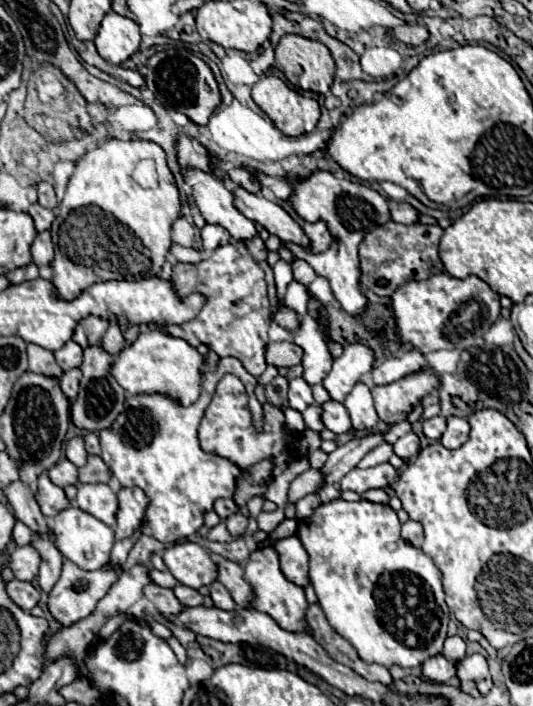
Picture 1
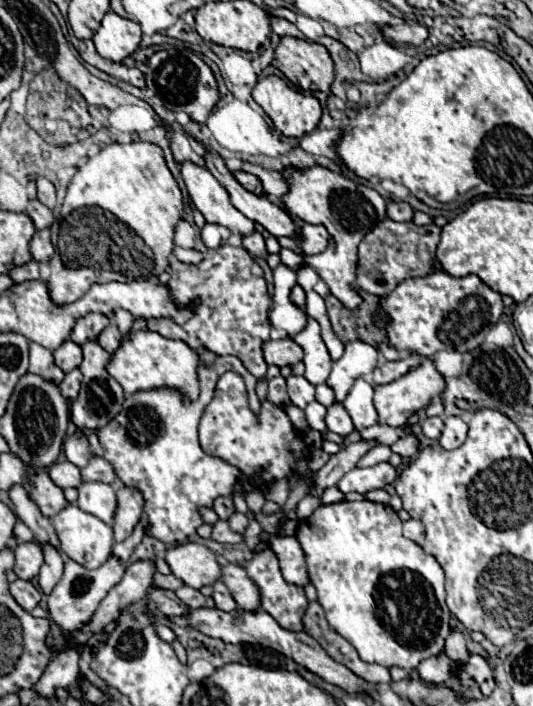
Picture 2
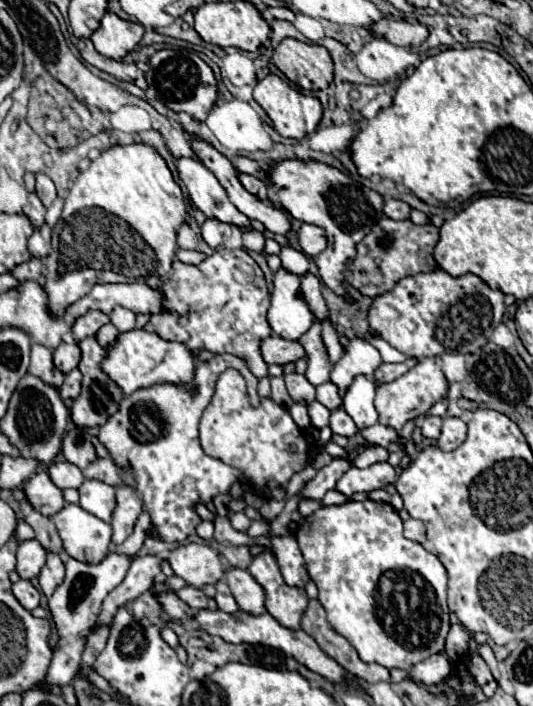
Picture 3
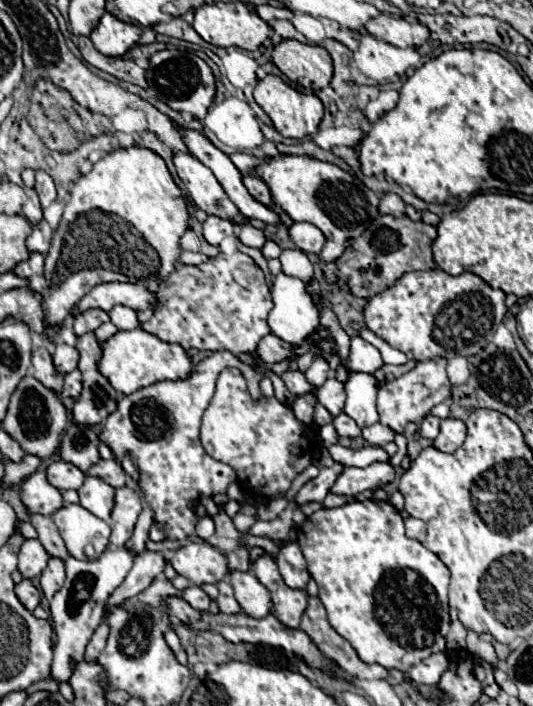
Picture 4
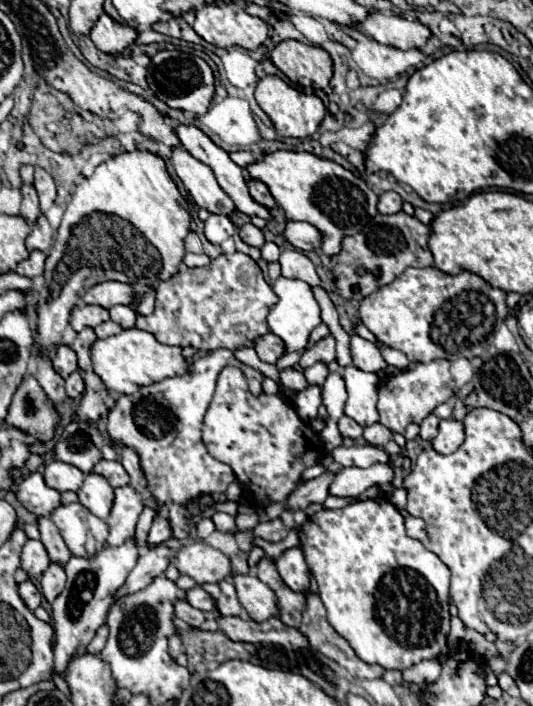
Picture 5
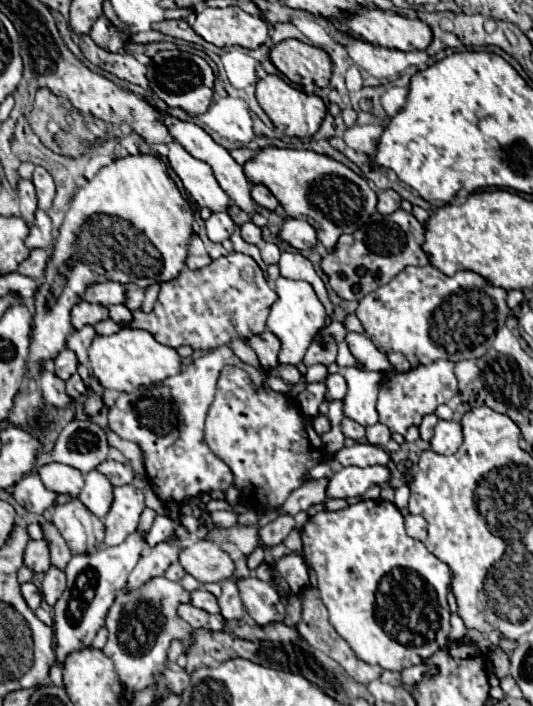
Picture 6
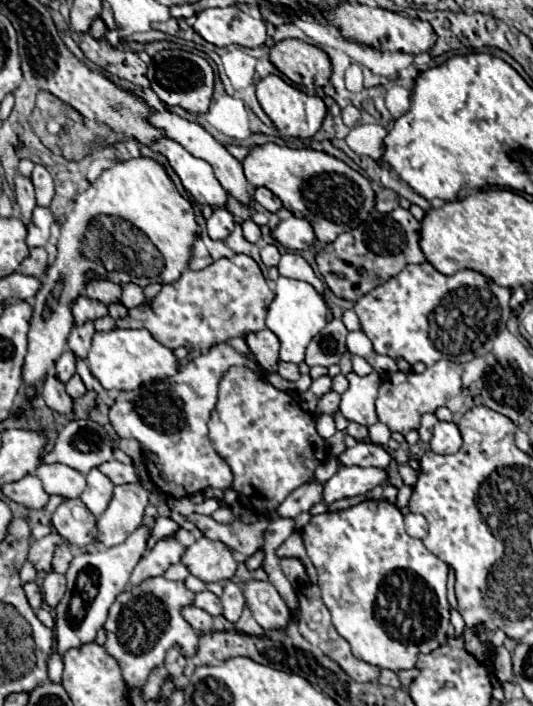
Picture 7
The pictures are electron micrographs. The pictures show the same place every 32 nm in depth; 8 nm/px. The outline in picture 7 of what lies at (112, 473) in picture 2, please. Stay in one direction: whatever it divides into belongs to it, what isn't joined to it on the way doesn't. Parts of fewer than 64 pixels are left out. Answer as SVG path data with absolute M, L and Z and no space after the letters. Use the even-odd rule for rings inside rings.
M110 460L110 462L104 462L100 466L100 470L114 482L114 484L128 484L128 482L138 482L138 474L136 474L136 468L134 466L128 466L128 464L122 464L118 460Z

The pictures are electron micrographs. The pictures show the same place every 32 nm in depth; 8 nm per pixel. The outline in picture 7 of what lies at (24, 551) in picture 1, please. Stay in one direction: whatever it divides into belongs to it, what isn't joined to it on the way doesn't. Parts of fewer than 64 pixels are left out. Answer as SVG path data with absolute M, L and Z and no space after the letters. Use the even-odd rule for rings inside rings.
M52 532L40 540L32 540L30 544L30 560L38 570L48 572L52 568L52 556L54 556L54 548L56 544L64 542L62 536L58 536L58 532Z

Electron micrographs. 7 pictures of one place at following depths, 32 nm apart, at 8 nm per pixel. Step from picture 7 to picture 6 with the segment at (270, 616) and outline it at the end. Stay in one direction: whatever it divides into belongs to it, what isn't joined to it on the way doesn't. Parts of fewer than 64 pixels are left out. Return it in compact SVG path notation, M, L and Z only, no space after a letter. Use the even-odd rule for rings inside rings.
M244 578L238 580L238 588L246 610L260 626L284 622L286 606L270 582L264 584L258 578Z

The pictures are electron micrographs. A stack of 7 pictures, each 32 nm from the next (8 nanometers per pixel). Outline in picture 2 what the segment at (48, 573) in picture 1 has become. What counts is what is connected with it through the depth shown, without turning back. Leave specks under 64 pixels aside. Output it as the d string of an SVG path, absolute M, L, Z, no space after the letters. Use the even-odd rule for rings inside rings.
M42 546L44 550L44 564L40 568L40 588L44 594L50 594L52 588L60 582L60 576L64 574L64 564L60 554L52 546Z

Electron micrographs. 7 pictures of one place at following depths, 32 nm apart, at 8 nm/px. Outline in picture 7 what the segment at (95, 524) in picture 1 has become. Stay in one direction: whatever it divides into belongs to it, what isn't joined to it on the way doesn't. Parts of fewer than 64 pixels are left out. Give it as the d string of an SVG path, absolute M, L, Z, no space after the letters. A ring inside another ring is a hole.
M78 498L64 500L52 514L52 526L58 530L58 534L78 548L92 542L92 536L96 534L94 522L94 514Z

